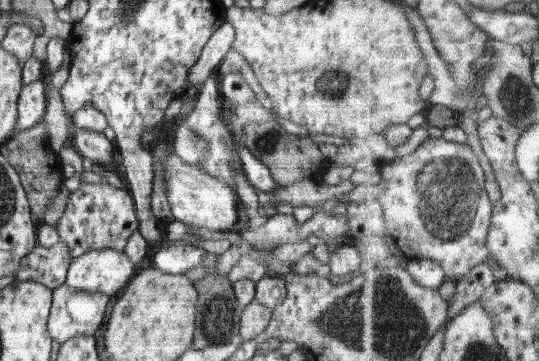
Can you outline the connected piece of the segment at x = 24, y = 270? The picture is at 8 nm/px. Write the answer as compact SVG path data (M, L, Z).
M63 241L50 248L35 246L21 259L16 279L39 283L52 291L65 283L72 259Z

